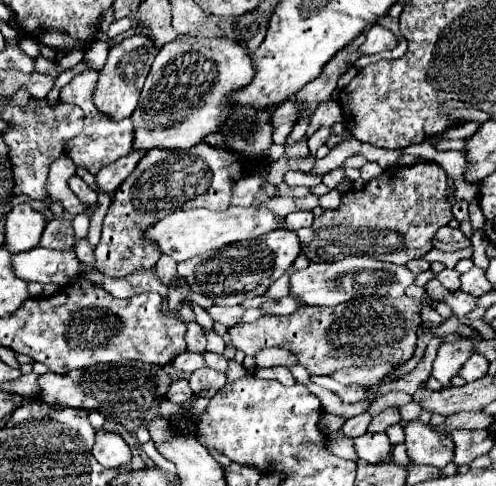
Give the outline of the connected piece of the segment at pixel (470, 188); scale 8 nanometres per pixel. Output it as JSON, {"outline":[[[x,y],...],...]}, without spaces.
{"outline":[[[465,180],[454,181],[455,192],[454,197],[456,200],[464,200],[471,203],[479,202],[479,188],[476,184],[468,183]]]}

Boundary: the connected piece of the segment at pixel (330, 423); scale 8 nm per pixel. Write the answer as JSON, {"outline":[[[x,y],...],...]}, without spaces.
{"outline":[[[324,413],[324,417],[320,419],[320,427],[324,433],[334,433],[334,431],[340,431],[342,425],[344,425],[344,417],[338,417],[338,415],[332,415],[332,413]]]}

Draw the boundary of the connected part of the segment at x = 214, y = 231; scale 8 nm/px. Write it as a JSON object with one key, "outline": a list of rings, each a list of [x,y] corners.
{"outline":[[[260,205],[226,207],[226,209],[220,209],[220,211],[214,211],[214,209],[182,209],[182,211],[174,211],[172,215],[160,219],[152,229],[146,231],[146,237],[156,241],[160,251],[170,255],[178,263],[178,261],[190,259],[194,255],[212,251],[212,249],[228,245],[228,243],[260,237],[268,231],[276,231],[280,227],[282,227],[282,217],[274,215],[270,209],[260,207]]]}

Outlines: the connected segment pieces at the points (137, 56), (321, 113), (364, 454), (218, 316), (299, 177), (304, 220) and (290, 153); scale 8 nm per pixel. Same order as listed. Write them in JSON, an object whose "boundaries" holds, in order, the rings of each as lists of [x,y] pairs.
{"boundaries":[[[[134,35],[130,39],[124,39],[108,49],[108,59],[104,69],[100,71],[98,87],[96,87],[96,105],[106,115],[112,115],[114,119],[130,117],[132,111],[138,105],[138,95],[144,85],[144,79],[154,63],[154,57],[158,55],[158,49],[154,45],[154,39],[150,35]]],[[[334,99],[320,103],[310,115],[310,127],[332,127],[338,121],[342,121],[342,109]]],[[[364,433],[354,439],[354,447],[358,457],[372,465],[388,461],[392,451],[392,445],[386,433]]],[[[214,305],[208,309],[212,321],[218,321],[218,323],[224,323],[226,327],[232,327],[236,325],[242,315],[244,315],[244,307],[242,305],[234,305],[234,307],[220,307],[220,305]]],[[[288,171],[284,175],[284,181],[288,185],[308,185],[308,187],[316,187],[318,183],[322,183],[320,175],[308,173],[308,171]]],[[[296,211],[296,213],[290,213],[286,215],[284,219],[284,229],[288,231],[298,231],[302,227],[310,227],[314,221],[314,215],[310,211]]],[[[300,139],[298,143],[292,143],[292,145],[286,145],[286,151],[284,155],[290,157],[290,159],[306,159],[308,157],[308,139]]]]}

